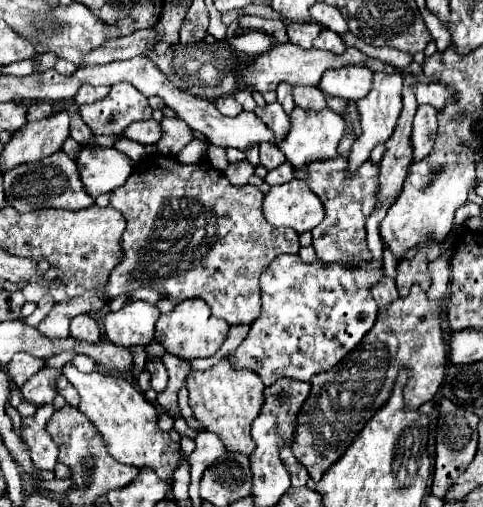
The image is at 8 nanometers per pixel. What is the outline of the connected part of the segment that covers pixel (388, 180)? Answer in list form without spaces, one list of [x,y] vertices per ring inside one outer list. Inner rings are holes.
[[[405,75],[403,85],[403,111],[399,115],[395,133],[391,135],[387,143],[387,153],[381,161],[381,183],[379,183],[379,201],[399,193],[403,187],[403,181],[409,173],[409,167],[413,163],[413,149],[409,147],[409,135],[411,135],[411,123],[417,111],[417,99],[415,99],[415,87],[417,77]]]

